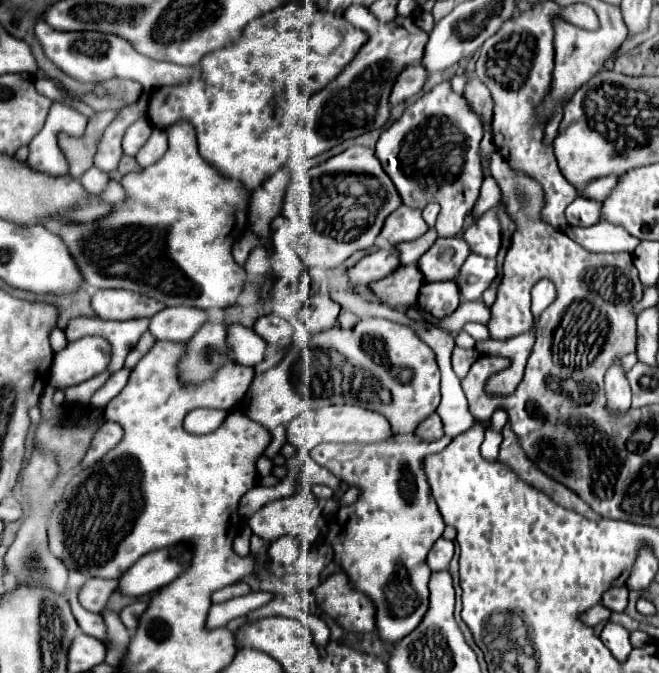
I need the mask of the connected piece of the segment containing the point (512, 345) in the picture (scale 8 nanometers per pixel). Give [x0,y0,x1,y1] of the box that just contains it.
[474,329,536,371]

